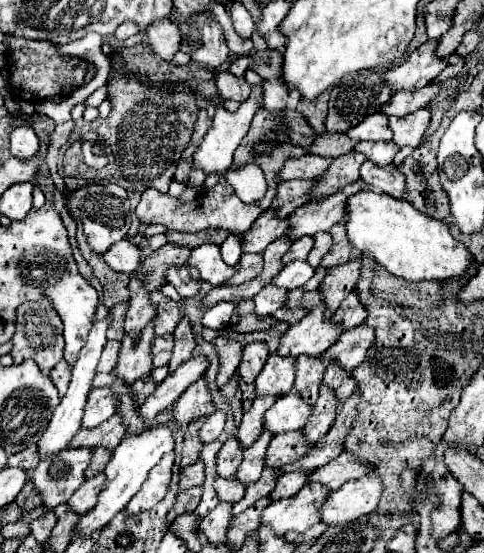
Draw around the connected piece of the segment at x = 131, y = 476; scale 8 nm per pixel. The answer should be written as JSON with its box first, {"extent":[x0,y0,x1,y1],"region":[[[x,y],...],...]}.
{"extent":[74,426,174,534],"region":[[[152,426],[138,434],[128,434],[122,440],[122,444],[114,450],[114,456],[104,470],[106,484],[98,496],[98,504],[88,514],[80,516],[80,522],[78,522],[74,534],[92,534],[94,530],[102,530],[130,502],[130,498],[140,490],[144,480],[148,478],[148,472],[170,450],[174,450],[174,436],[172,436],[172,428],[168,428],[168,426]]]}

